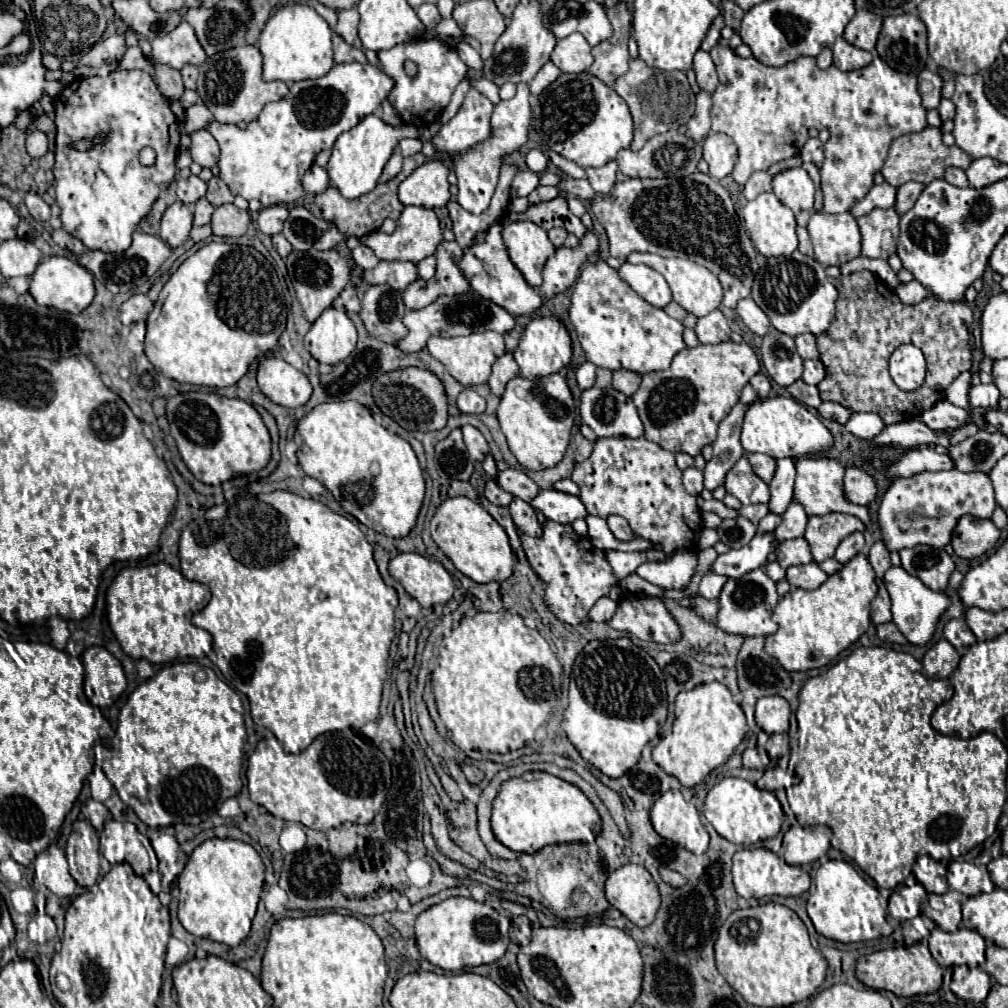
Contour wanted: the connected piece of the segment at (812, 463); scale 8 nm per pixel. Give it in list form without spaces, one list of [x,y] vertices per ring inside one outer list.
[[[799,458],[795,474],[795,486],[793,486],[793,500],[801,504],[807,512],[807,516],[823,516],[827,512],[847,512],[857,518],[861,518],[865,524],[869,522],[869,512],[865,506],[851,504],[843,494],[843,472],[845,468],[833,460],[833,458]]]

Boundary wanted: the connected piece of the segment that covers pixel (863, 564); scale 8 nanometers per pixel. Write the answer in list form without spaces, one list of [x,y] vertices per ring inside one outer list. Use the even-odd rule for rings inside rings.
[[[863,554],[849,560],[817,590],[791,588],[773,610],[773,620],[779,624],[779,630],[773,636],[765,636],[765,652],[769,652],[787,672],[807,672],[827,666],[869,628],[869,604],[875,594],[875,572]]]

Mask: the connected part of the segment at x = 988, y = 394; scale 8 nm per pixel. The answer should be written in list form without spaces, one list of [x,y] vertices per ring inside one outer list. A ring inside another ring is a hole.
[[[977,384],[969,388],[969,404],[975,408],[997,408],[999,396],[1001,394],[995,384]]]

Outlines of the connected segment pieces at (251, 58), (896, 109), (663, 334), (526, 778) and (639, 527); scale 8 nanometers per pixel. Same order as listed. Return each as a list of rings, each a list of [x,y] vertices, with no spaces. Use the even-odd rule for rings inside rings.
[[[237,46],[225,52],[219,52],[207,58],[199,66],[199,80],[197,80],[197,94],[211,110],[217,122],[223,124],[239,124],[239,122],[253,122],[265,104],[283,100],[289,94],[285,82],[265,82],[261,78],[261,52],[257,46]]]
[[[721,44],[711,50],[711,58],[719,74],[719,86],[713,92],[711,130],[729,134],[739,148],[739,160],[731,174],[735,182],[743,186],[753,172],[767,170],[771,164],[791,158],[793,148],[801,150],[805,140],[809,140],[809,128],[827,128],[831,138],[825,144],[825,162],[821,166],[821,188],[825,194],[823,212],[827,214],[847,212],[855,200],[861,200],[869,192],[873,174],[881,170],[889,146],[897,136],[921,132],[927,126],[927,112],[917,92],[917,76],[895,72],[879,56],[875,56],[869,66],[853,72],[841,72],[835,66],[821,70],[815,58],[797,58],[783,68],[771,68],[755,58],[739,58],[731,48]]]
[[[603,260],[587,262],[581,268],[571,294],[569,322],[577,332],[587,360],[607,370],[625,368],[637,374],[665,370],[673,356],[685,348],[683,324],[647,304],[625,284],[625,280],[621,280],[619,272]]]
[[[527,772],[501,784],[493,800],[491,828],[495,838],[509,850],[517,854],[535,854],[543,846],[559,842],[593,844],[601,830],[601,818],[577,786],[547,772]]]
[[[599,438],[591,456],[585,462],[575,464],[571,480],[583,490],[583,504],[588,514],[603,519],[609,515],[623,516],[629,522],[635,538],[655,542],[655,548],[663,550],[667,556],[689,552],[691,542],[693,546],[697,544],[697,534],[701,532],[701,512],[695,504],[695,498],[681,484],[681,470],[675,464],[675,454],[663,450],[659,444],[645,438]]]

